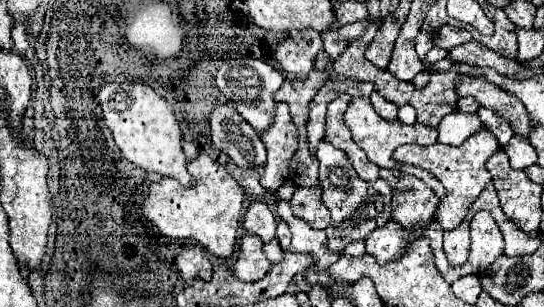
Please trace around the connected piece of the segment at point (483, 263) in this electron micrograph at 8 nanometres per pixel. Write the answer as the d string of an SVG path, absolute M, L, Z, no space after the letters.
M478 211L472 218L472 236L470 236L470 260L460 268L450 268L446 255L442 252L442 226L434 220L424 234L432 242L438 270L450 284L460 276L474 274L480 276L488 266L503 254L504 240L499 227L489 212Z

